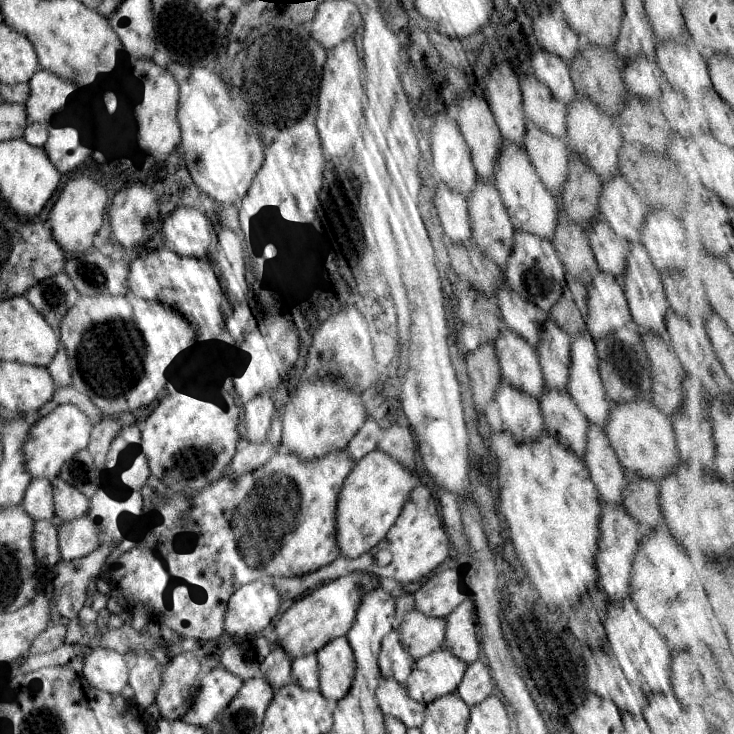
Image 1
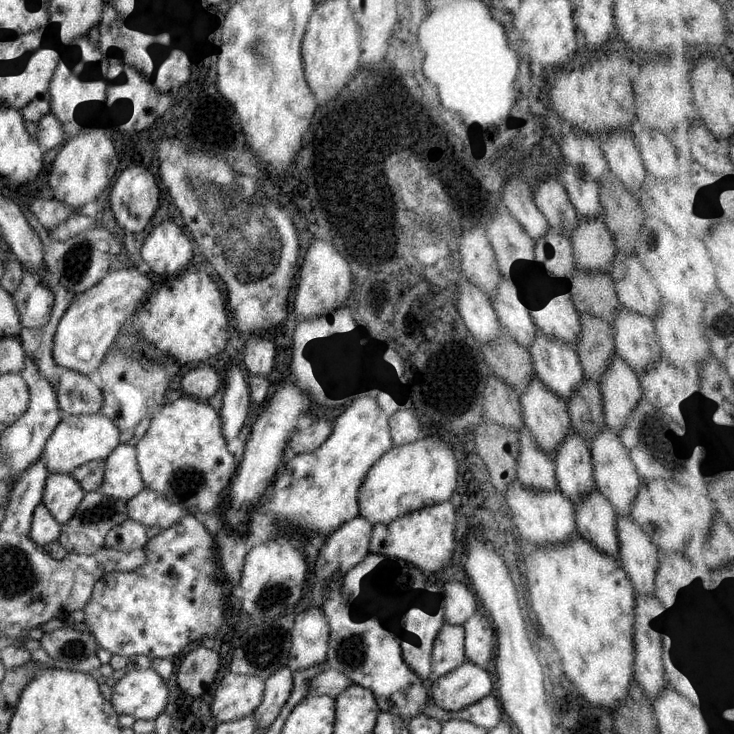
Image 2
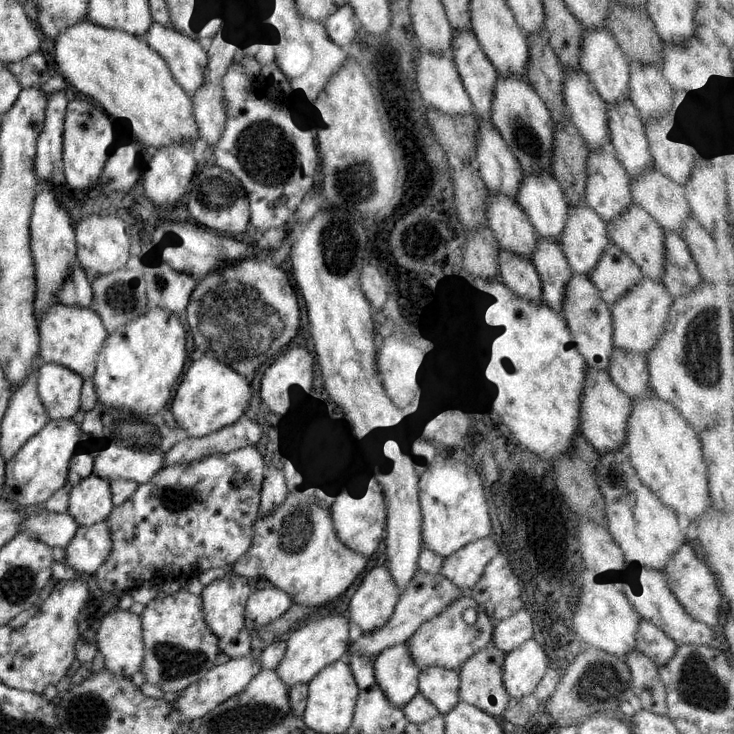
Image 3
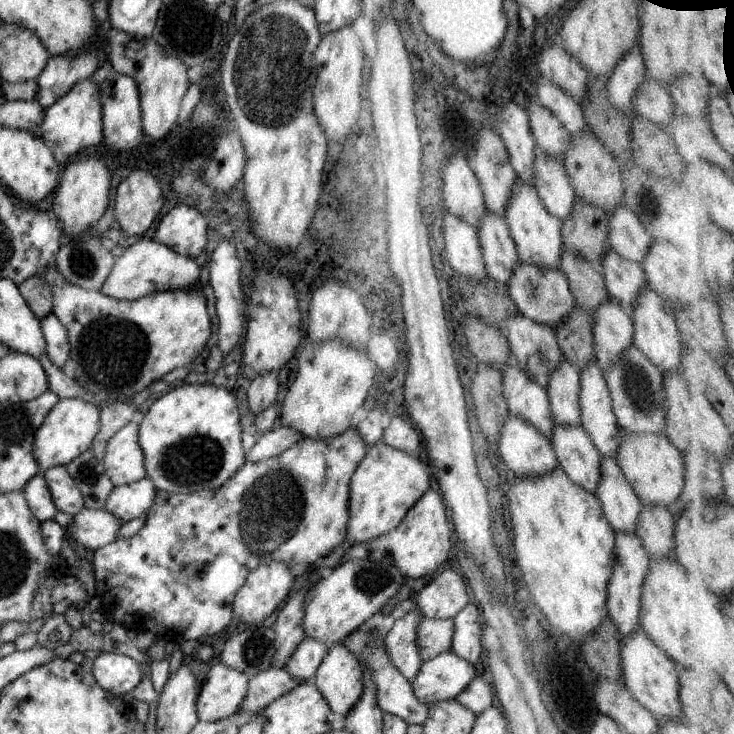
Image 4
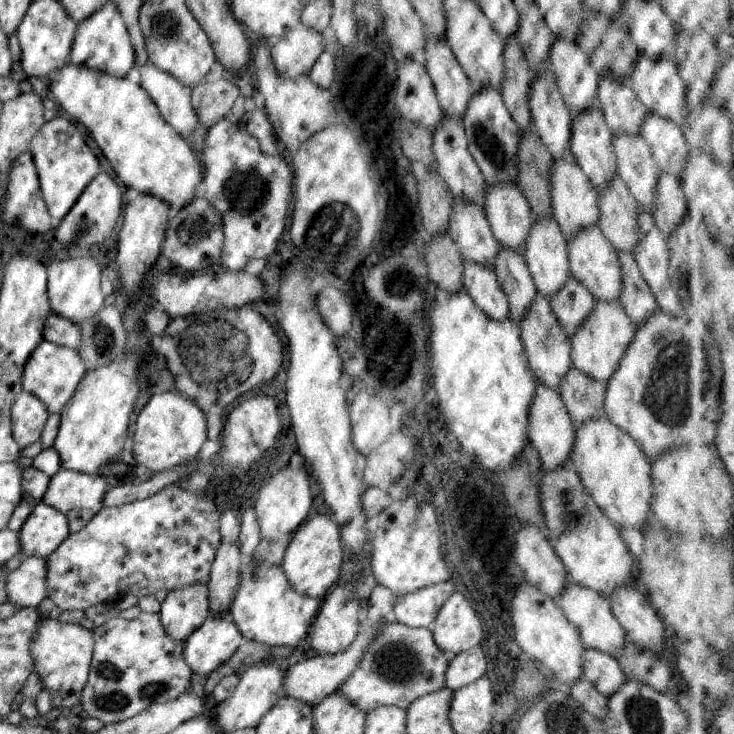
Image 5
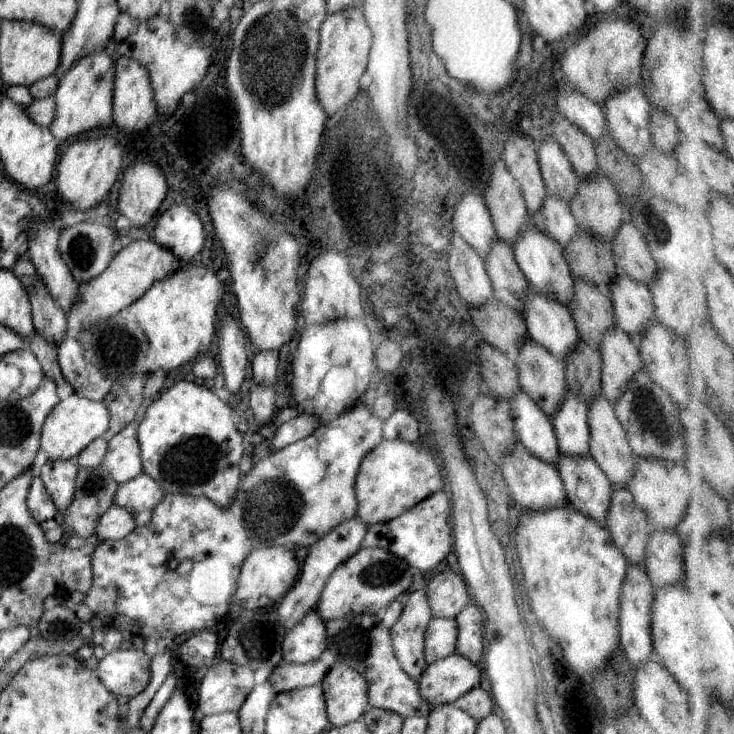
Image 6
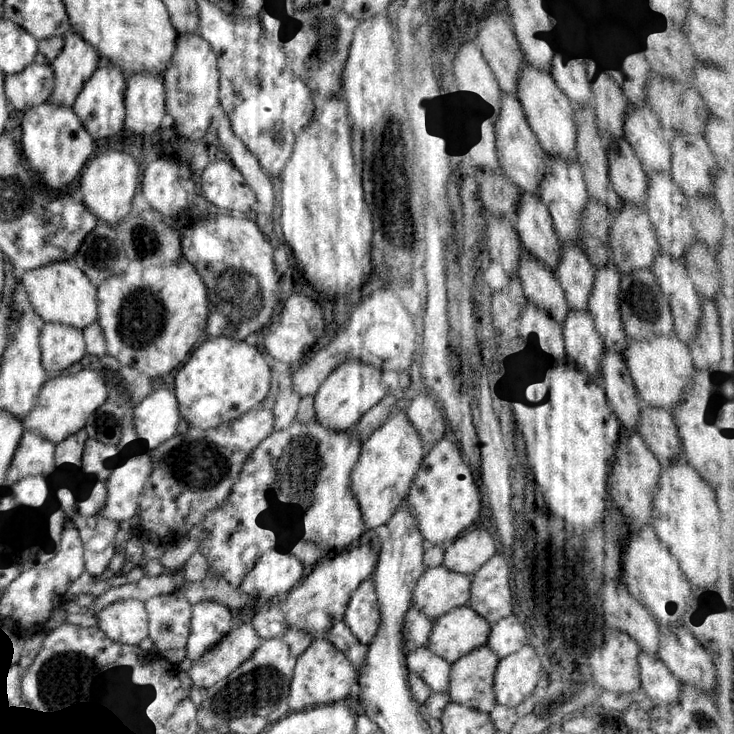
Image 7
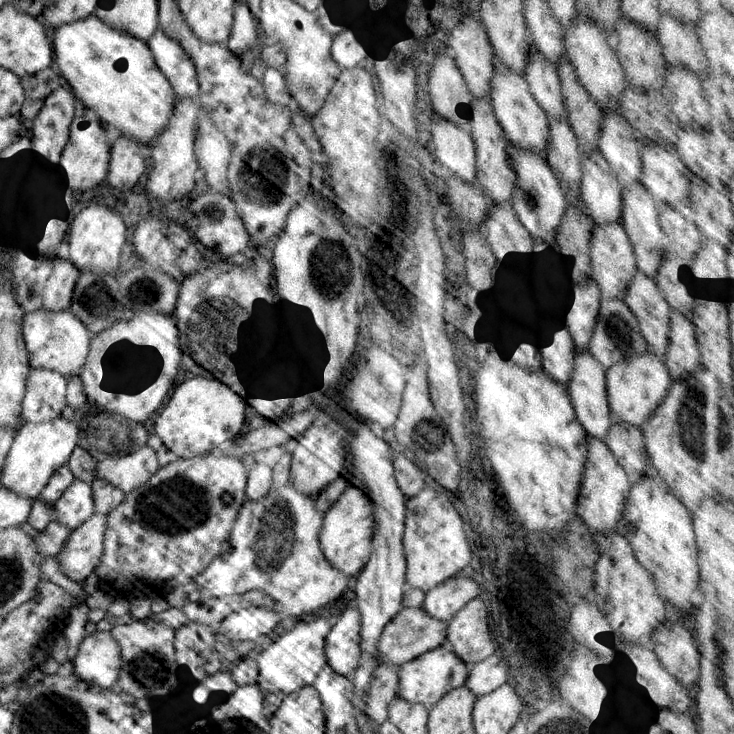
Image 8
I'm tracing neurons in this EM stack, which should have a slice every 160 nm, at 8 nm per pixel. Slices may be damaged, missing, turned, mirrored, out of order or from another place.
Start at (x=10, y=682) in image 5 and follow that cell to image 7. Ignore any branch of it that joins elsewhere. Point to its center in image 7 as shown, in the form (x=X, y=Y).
(x=25, y=605)

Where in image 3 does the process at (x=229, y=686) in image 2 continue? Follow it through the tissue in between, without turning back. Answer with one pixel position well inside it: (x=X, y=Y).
(x=221, y=682)

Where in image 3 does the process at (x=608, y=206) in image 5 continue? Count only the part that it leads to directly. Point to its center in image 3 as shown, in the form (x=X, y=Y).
(x=664, y=201)

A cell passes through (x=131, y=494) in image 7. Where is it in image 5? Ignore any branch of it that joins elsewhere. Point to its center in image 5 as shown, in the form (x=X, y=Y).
(x=25, y=587)

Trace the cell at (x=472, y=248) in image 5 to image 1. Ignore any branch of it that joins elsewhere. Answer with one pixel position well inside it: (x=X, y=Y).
(x=518, y=365)

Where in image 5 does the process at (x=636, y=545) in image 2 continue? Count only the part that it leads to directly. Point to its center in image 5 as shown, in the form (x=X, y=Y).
(x=548, y=348)

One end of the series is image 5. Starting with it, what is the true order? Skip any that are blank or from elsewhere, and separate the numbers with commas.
5, 3, 8, 7, 1, 4, 6, 2

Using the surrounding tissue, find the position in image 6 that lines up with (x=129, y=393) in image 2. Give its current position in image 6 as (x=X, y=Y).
(x=133, y=373)

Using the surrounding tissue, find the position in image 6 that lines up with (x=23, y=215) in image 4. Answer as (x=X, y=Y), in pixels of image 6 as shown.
(x=23, y=215)

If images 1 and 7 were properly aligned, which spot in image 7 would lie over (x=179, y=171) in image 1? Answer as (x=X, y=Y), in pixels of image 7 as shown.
(x=214, y=126)

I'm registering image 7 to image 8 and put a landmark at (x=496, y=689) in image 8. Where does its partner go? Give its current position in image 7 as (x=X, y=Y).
(x=513, y=647)

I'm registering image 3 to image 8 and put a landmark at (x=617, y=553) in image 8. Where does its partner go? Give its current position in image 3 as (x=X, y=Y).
(x=641, y=504)

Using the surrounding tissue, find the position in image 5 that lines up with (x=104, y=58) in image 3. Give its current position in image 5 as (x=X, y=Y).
(x=88, y=80)

